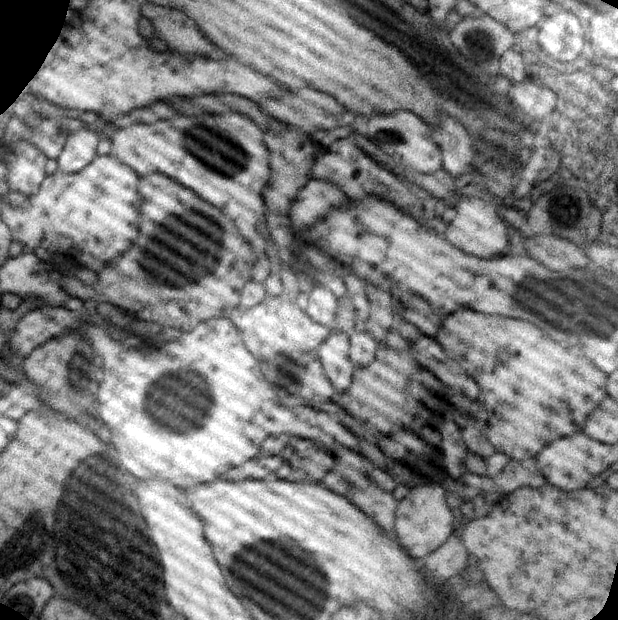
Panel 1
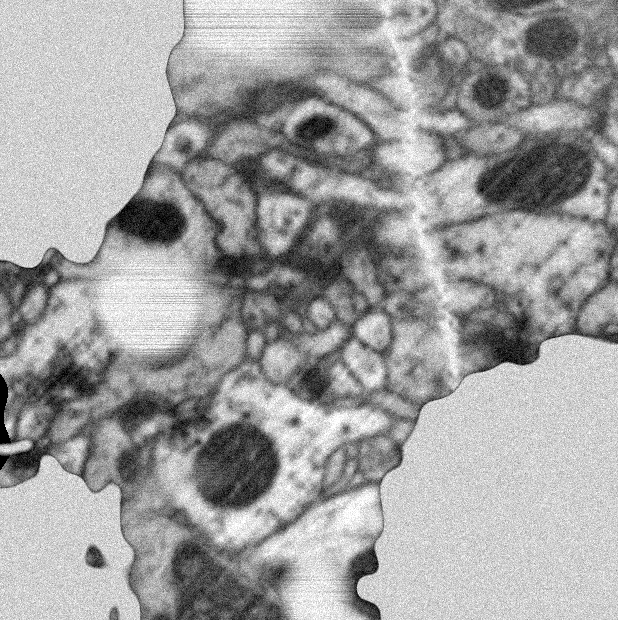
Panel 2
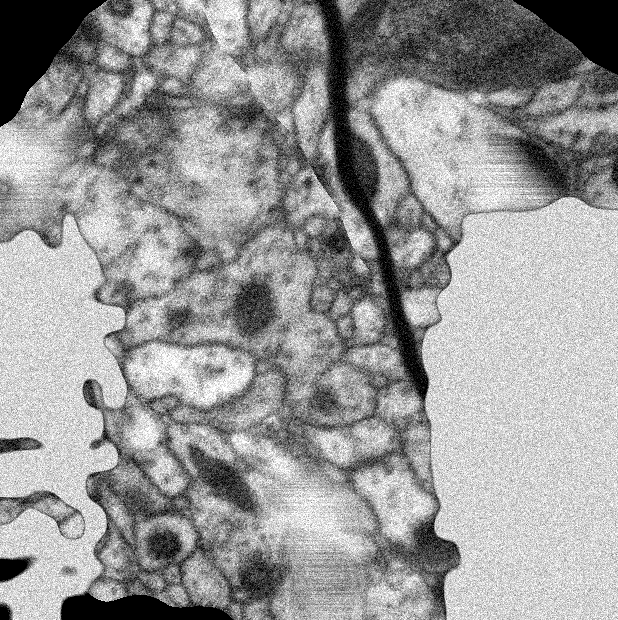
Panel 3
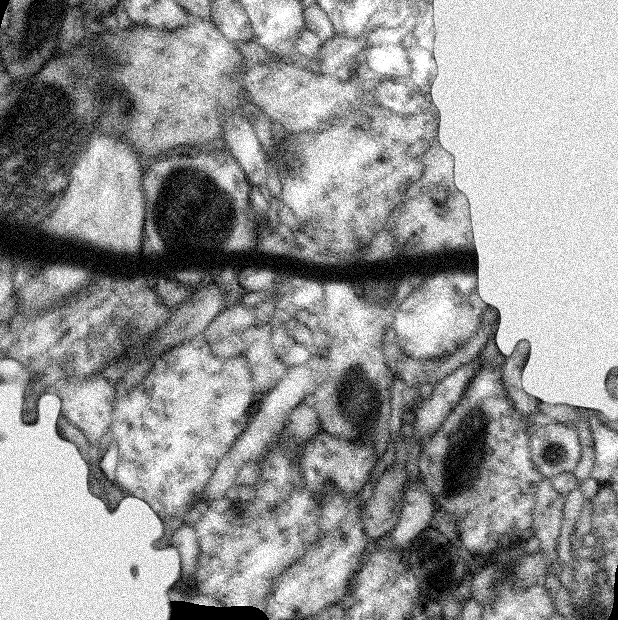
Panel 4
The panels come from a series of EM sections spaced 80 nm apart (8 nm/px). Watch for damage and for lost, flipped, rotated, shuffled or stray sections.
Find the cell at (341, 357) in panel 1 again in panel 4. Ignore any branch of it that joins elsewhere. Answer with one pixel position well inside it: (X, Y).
(231, 319)

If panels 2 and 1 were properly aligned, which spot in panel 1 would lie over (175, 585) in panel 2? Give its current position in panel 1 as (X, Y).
(69, 484)

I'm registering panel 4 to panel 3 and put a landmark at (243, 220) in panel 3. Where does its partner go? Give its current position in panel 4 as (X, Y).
(343, 245)

